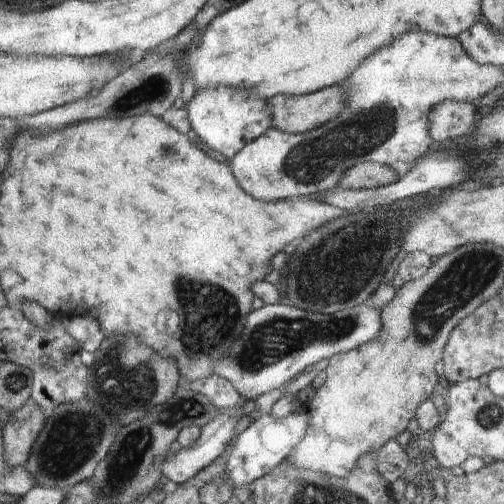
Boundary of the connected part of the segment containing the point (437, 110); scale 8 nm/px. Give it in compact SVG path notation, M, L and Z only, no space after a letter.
M442 100L430 108L428 136L433 143L456 140L474 132L478 114L472 102Z

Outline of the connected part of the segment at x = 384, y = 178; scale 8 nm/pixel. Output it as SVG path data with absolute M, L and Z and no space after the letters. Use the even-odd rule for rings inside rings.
M366 161L348 168L338 180L338 187L352 190L374 189L392 184L398 178L399 174L391 166Z

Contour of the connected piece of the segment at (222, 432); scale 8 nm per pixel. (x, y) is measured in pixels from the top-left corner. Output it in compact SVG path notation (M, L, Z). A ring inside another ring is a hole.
M246 402L248 404L247 407L241 411L236 408L221 409L218 419L210 420L208 424L201 427L198 440L196 440L194 444L190 444L190 448L181 448L176 452L170 450L169 453L166 454L166 458L164 458L164 462L162 462L162 468L160 468L160 470L162 470L163 481L167 482L170 480L176 482L177 485L182 484L186 482L186 480L190 480L190 478L196 476L203 468L214 463L215 460L225 452L226 444L235 437L236 428L234 428L234 426L236 426L237 418L251 406L251 403Z

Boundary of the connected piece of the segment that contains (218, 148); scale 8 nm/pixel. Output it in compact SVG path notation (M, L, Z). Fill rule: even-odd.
M208 86L197 90L186 105L190 126L198 138L214 152L231 159L249 142L256 140L272 125L272 112L266 106L266 99L256 96L244 88L230 86Z

